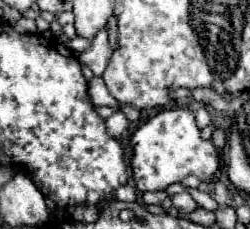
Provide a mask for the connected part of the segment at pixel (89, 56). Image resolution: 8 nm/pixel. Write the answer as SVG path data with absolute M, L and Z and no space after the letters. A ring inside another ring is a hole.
M100 30L98 36L92 40L92 48L86 50L86 52L82 52L78 56L78 60L82 64L88 64L92 68L94 76L102 76L102 72L104 72L110 56L112 56L112 48L108 44L108 30Z

